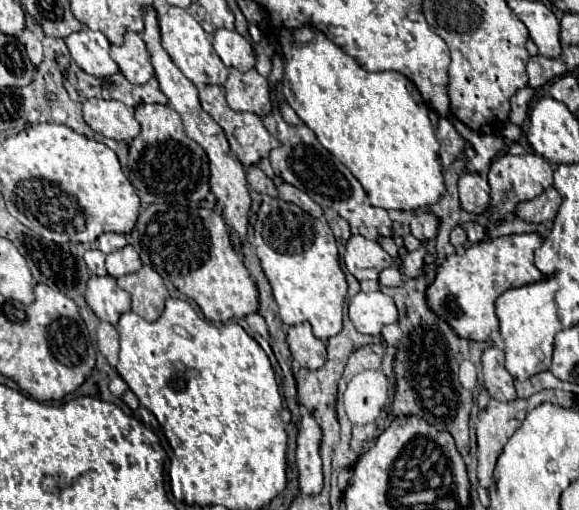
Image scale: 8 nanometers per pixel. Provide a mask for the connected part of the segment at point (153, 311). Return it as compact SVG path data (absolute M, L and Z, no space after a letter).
M148 265L140 271L118 277L118 285L130 293L132 311L146 321L156 321L164 311L164 301L168 297L168 289L164 279Z

